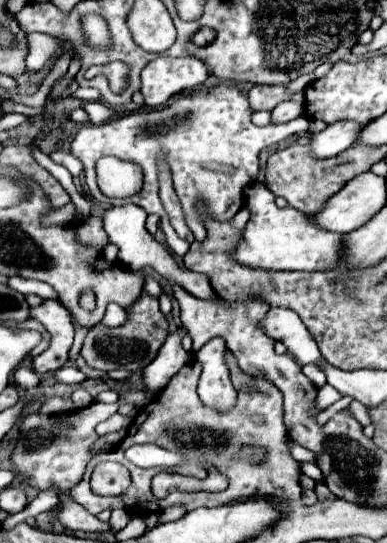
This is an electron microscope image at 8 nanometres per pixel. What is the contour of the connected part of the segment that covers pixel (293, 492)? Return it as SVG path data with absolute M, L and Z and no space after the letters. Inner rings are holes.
M225 351L225 363L227 367L231 367L231 381L239 393L237 403L231 411L213 413L211 407L201 403L197 393L201 367L197 361L187 363L177 375L171 377L167 387L145 407L145 409L151 409L147 419L127 433L127 437L119 443L119 449L109 455L97 455L89 463L81 483L71 489L73 501L83 505L93 515L105 509L125 509L129 515L141 515L141 517L147 515L143 495L149 501L149 515L157 513L159 509L163 511L165 507L171 507L171 505L183 505L185 511L193 511L197 507L221 507L233 501L249 501L257 497L273 497L279 501L299 501L301 499L301 485L299 485L301 465L295 459L291 459L291 453L289 453L291 439L287 435L287 429L283 427L283 395L279 395L279 389L271 387L267 379L251 379L251 375L243 375L239 371L239 365L235 365L235 357L229 351ZM137 443L155 443L163 449L173 449L179 455L183 455L185 457L183 465L175 467L175 471L181 471L181 475L205 479L207 469L203 469L203 465L215 465L229 479L229 487L221 493L189 493L189 495L181 493L181 495L169 495L159 501L151 493L151 479L153 479L153 475L149 475L151 471L139 469L123 457L123 451ZM241 447L265 447L269 455L261 465L255 465L253 471L239 471L239 461L233 461L233 457ZM101 461L119 461L129 467L133 475L133 485L123 493L123 497L121 495L99 497L91 491L89 477L91 477L93 465Z

